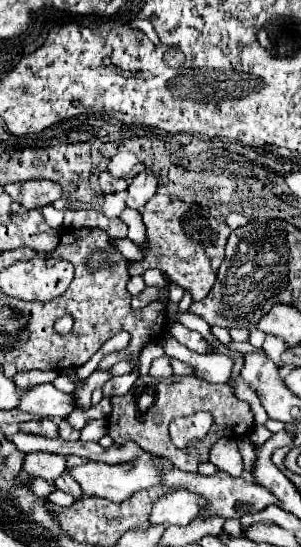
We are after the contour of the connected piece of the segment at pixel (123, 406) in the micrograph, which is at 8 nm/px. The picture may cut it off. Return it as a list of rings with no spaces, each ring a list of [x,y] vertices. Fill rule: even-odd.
[[[141,375],[133,383],[129,393],[125,393],[121,397],[111,397],[111,405],[113,405],[113,413],[109,417],[109,435],[113,437],[113,441],[117,445],[135,441],[135,443],[139,443],[139,447],[143,451],[149,451],[149,453],[155,453],[161,457],[169,457],[171,461],[175,461],[175,465],[181,471],[187,471],[187,473],[197,473],[197,465],[209,460],[209,449],[215,441],[219,441],[223,437],[233,437],[235,433],[239,433],[239,437],[247,435],[255,427],[255,417],[253,417],[249,403],[245,403],[237,397],[235,397],[235,415],[233,415],[233,393],[227,383],[213,385],[213,383],[207,383],[207,381],[203,381],[199,377],[191,377],[191,375],[189,377],[171,375],[165,379]],[[199,411],[207,411],[213,415],[211,431],[203,439],[191,443],[189,451],[175,447],[169,439],[169,419],[179,417],[183,413],[195,415]]]

